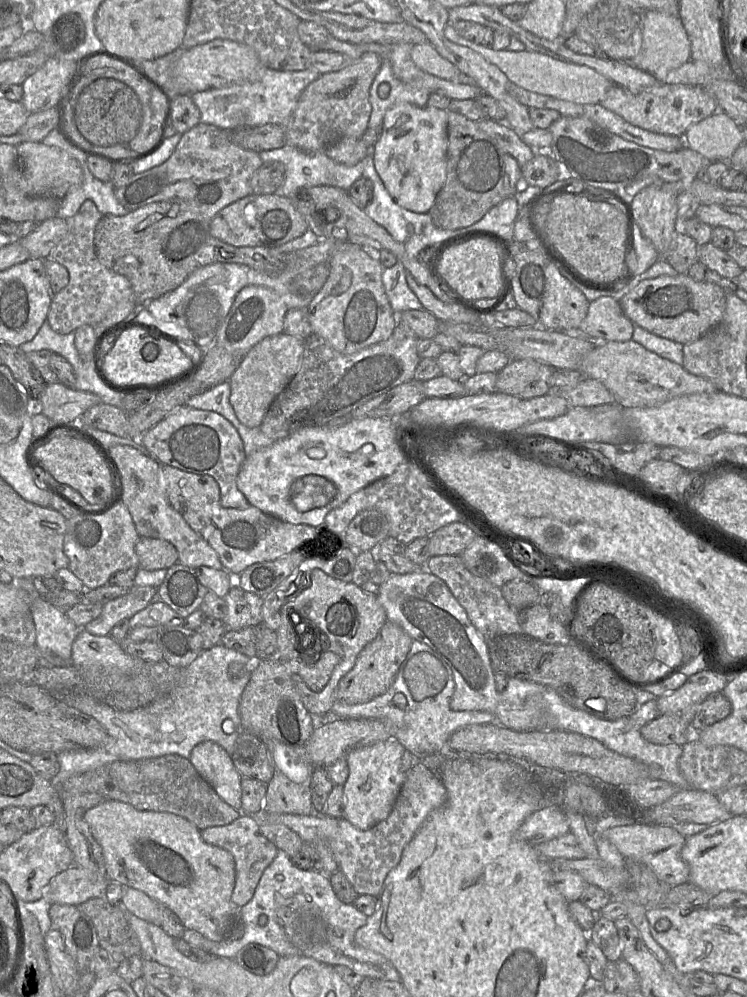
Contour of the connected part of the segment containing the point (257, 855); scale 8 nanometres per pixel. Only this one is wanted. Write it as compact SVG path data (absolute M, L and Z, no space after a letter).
M241 814L228 825L205 828L201 830L201 836L206 843L232 854L235 861L235 885L231 899L238 907L244 906L252 899L264 870L276 857L278 848L261 833L257 818L249 814Z

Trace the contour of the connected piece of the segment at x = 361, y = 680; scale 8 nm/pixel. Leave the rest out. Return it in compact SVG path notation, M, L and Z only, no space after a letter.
M386 621L377 636L358 655L354 667L340 680L337 701L346 704L366 703L384 694L396 678L410 651L413 639L399 625Z

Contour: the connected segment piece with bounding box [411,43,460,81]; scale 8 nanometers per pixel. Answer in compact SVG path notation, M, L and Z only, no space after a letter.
M414 44L411 59L420 69L436 77L453 81L460 70L443 58L431 44Z

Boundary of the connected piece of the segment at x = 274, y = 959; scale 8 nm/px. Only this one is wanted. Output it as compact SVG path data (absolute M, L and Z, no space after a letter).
M249 943L241 948L234 960L247 971L256 975L270 974L280 959L272 949L256 943Z

